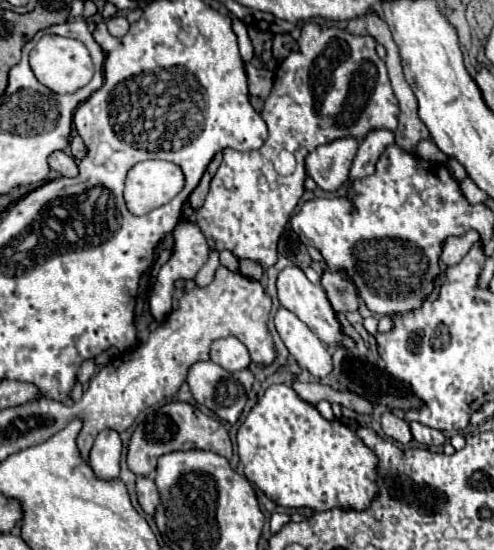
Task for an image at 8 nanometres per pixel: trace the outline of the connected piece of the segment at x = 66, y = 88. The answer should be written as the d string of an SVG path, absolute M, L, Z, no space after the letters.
M55 34L43 36L35 44L35 48L29 54L29 64L31 64L31 70L33 70L35 78L43 86L53 90L55 94L77 92L93 76L93 64L91 64L91 56L87 52L87 48L79 40L63 38L63 36L55 36Z

